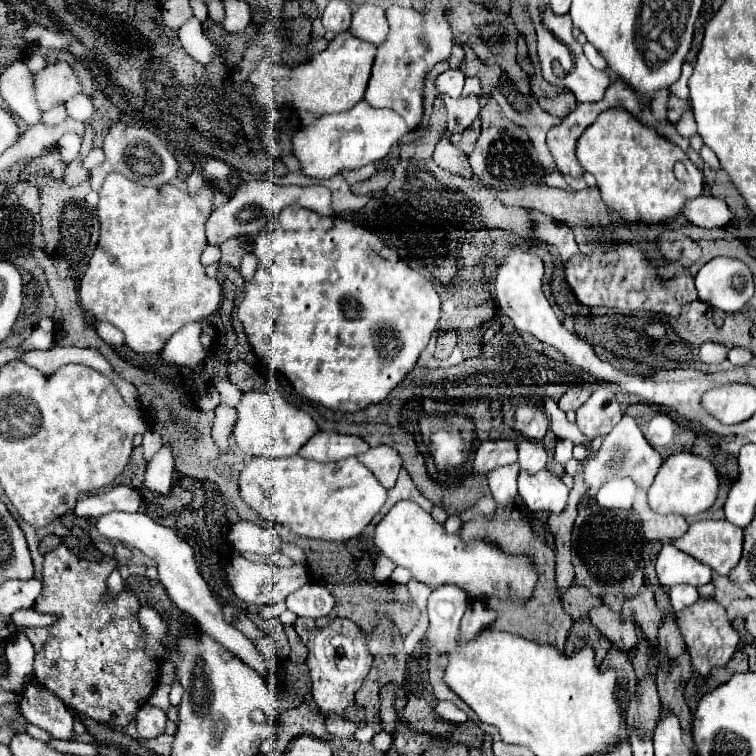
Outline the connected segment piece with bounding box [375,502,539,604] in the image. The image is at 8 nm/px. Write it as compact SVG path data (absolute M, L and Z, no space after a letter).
M399 502L389 510L389 514L377 524L375 528L375 546L383 556L393 560L397 566L409 568L415 578L431 588L443 586L443 584L453 584L467 592L469 596L485 596L485 598L499 598L499 600L517 600L525 604L533 596L533 588L537 584L537 568L531 562L529 556L513 556L505 554L497 544L489 544L485 540L471 540L463 542L459 534L447 534L443 524L435 522L429 512L419 508L413 502Z

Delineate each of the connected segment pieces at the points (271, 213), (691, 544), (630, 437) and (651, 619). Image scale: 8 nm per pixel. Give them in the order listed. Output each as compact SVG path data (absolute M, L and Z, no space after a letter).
M267 180L243 182L237 188L237 192L229 198L227 204L223 204L211 212L211 216L207 220L207 242L213 246L221 246L223 242L227 242L229 238L235 238L235 236L255 236L267 220L273 220L275 216L279 216L279 212L289 204L299 204L303 208L315 210L325 216L333 214L331 192L325 186L315 184L309 188L285 188L285 186L267 182Z
M699 520L671 544L727 576L741 558L743 530L727 520Z
M623 416L621 422L605 438L599 452L585 462L583 474L585 474L585 484L591 492L599 490L601 484L605 482L605 478L617 478L617 476L629 476L633 482L637 482L641 488L647 490L653 484L653 478L657 476L661 464L663 464L663 458L645 440L636 421L631 416Z
M643 586L635 596L631 596L631 598L627 598L625 600L625 604L623 604L623 610L625 610L625 606L631 610L631 616L635 618L635 622L637 622L637 626L645 632L645 636L647 636L647 640L649 642L653 642L655 638L657 638L657 630L659 630L659 620L663 618L663 614L659 612L659 608L657 608L657 604L655 604L655 598L653 598L653 590L649 588L649 586Z

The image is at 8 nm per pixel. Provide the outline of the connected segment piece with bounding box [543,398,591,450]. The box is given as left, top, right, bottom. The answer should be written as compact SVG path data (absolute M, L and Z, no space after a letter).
M543 398L543 408L545 414L551 422L551 430L555 432L557 438L565 438L571 440L573 444L581 444L581 446L589 446L591 450L591 438L583 436L583 432L577 428L577 424L571 424L565 416L565 412L561 408L557 408L557 402L551 398Z

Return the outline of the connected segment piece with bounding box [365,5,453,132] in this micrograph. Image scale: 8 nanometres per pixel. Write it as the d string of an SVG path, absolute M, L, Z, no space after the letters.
M392 5L385 10L389 22L387 40L377 46L377 56L373 62L369 86L365 90L365 102L373 108L389 108L397 112L411 132L421 128L425 112L425 74L441 60L447 60L453 48L451 30L441 8L421 14L413 8Z

